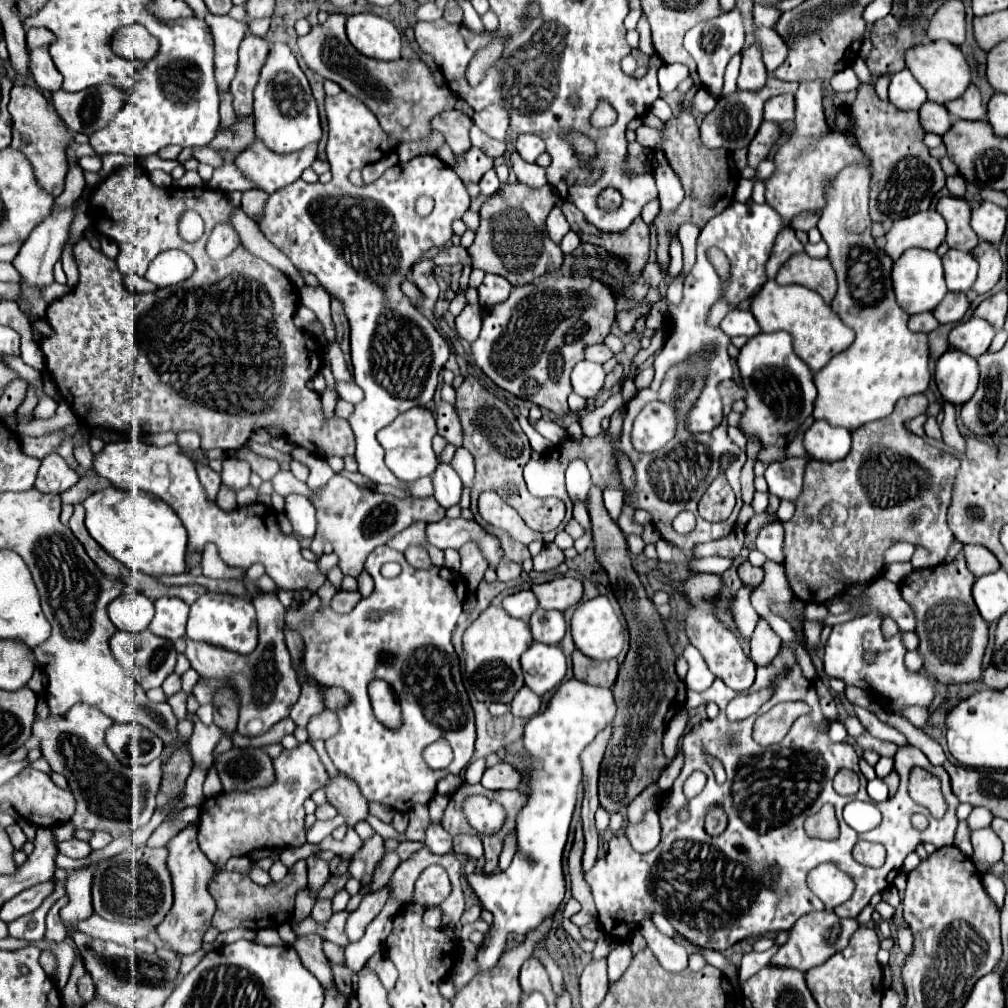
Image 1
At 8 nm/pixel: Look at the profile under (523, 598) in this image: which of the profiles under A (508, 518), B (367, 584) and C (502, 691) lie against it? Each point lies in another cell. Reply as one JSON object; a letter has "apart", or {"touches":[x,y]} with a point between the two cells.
{"A":"apart","B":"apart","C":{"touches":[512,616]}}

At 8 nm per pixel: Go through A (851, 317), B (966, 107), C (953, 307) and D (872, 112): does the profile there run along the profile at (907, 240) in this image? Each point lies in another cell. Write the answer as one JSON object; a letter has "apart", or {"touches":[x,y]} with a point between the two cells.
{"A":{"touches":[887,253]},"B":"apart","C":"apart","D":{"touches":[906,216]}}

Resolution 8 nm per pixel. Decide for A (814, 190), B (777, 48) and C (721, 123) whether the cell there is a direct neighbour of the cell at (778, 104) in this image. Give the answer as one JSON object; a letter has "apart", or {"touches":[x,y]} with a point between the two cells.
{"A":{"touches":[794,106]},"B":"apart","C":{"touches":[770,98]}}

